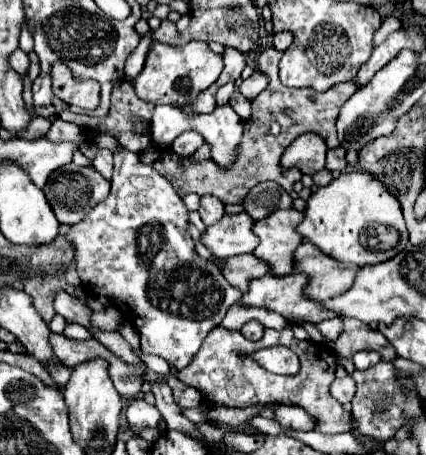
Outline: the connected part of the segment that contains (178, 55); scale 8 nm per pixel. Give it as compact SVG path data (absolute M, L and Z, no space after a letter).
M155 42L147 56L145 68L135 80L135 92L141 100L151 104L187 106L219 78L221 70L223 70L221 56L211 52L211 48L205 42L187 42L185 46Z

